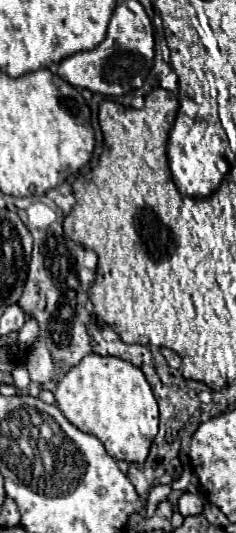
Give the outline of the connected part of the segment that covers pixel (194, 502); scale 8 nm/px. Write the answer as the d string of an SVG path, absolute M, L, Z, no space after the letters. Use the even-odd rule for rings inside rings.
M184 493L178 499L178 511L184 517L188 517L188 515L200 515L206 505L208 505L208 501L206 501L206 497L202 493Z

